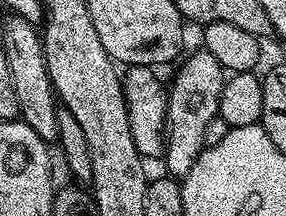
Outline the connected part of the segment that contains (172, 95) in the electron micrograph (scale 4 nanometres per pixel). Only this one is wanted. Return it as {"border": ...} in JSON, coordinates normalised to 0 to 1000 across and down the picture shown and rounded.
{"border":[[[689,227],[678,255],[650,250],[629,278],[633,315],[619,329],[619,352],[605,366],[605,389],[587,389],[580,468],[580,560],[573,611],[584,630],[577,648],[570,750],[594,815],[643,819],[647,806],[675,778],[689,731],[703,722],[703,704],[717,694],[717,620],[724,616],[724,579],[752,546],[766,505],[766,431],[780,431],[780,394],[794,361],[794,333],[783,310],[766,301],[766,282],[752,282],[752,264],[738,264],[738,245],[724,245],[710,227]]]}

